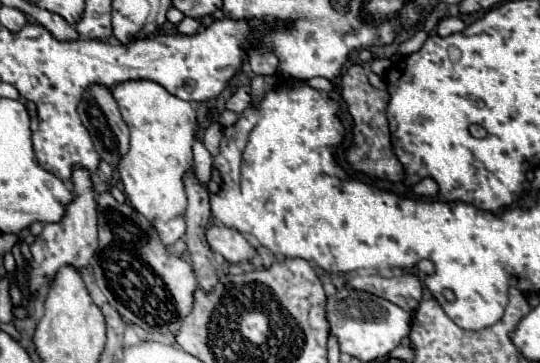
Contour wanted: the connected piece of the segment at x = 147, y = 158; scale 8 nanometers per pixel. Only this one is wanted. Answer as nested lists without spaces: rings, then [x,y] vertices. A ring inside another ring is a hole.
[[[123,81],[113,87],[113,97],[131,133],[129,153],[121,157],[117,165],[125,185],[125,195],[133,209],[153,223],[161,241],[165,245],[173,245],[185,233],[187,197],[181,177],[193,165],[191,145],[197,113],[189,101],[173,97],[155,81]]]

